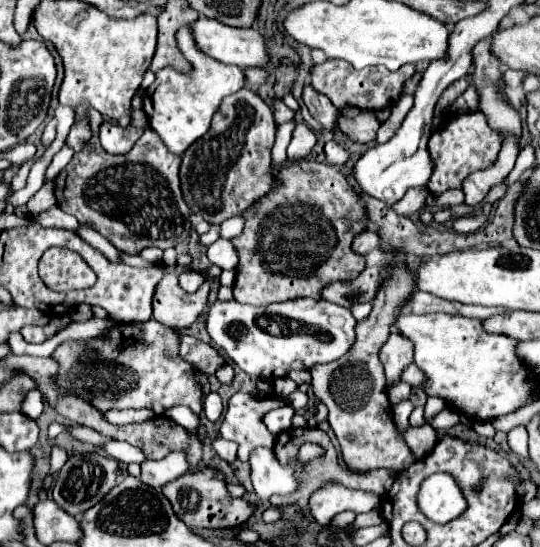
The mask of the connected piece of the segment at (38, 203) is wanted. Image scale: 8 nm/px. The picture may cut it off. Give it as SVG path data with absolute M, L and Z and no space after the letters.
M46 179L44 185L42 185L42 189L28 201L30 213L36 215L36 213L42 213L42 211L50 209L52 205L56 205L54 191L56 191L56 179Z

